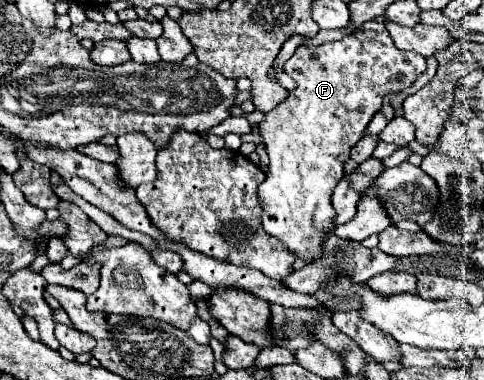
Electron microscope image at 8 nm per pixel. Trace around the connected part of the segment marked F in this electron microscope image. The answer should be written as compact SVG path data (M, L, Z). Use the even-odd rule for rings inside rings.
M367 21L367 23L361 25L355 33L351 33L351 35L339 39L339 41L323 43L323 45L317 45L317 47L299 47L299 49L293 53L293 57L285 61L285 71L289 73L291 79L295 79L297 87L291 89L289 95L287 95L277 107L273 107L271 111L263 113L265 119L259 123L259 133L261 133L263 141L265 141L267 155L269 155L269 171L267 171L265 181L259 185L259 199L261 199L263 209L265 209L261 221L263 221L263 229L265 229L267 233L279 237L281 243L283 243L287 249L295 251L295 255L301 257L301 259L313 261L313 259L321 253L321 241L323 241L323 235L321 235L321 233L323 233L323 229L333 229L333 227L331 227L331 217L335 217L335 215L333 215L333 205L331 205L331 193L333 193L335 185L339 183L339 179L343 179L343 175L345 175L343 163L349 159L349 149L365 135L365 129L367 129L371 117L381 109L381 103L383 103L385 95L391 93L391 91L409 89L409 87L415 83L417 75L421 75L425 69L427 69L425 57L395 49L395 47L393 47L393 41L391 41L391 37L389 37L389 33L387 33L387 29L385 29L385 25L383 25L383 23L377 23L377 21Z

